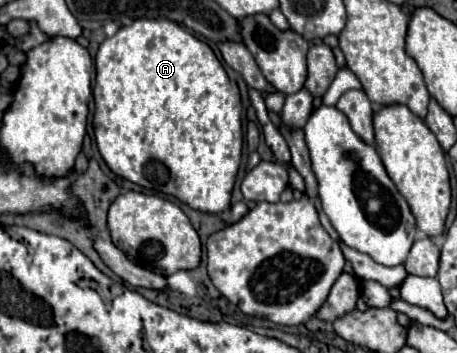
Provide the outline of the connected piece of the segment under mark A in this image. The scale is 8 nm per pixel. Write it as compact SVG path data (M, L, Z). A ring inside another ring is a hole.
M139 18L99 46L95 56L95 116L97 148L117 176L147 190L175 196L193 210L221 214L231 206L241 148L243 106L238 86L230 81L211 46L177 22Z

